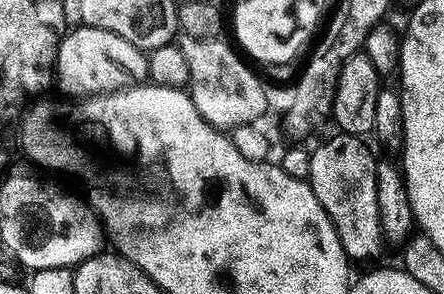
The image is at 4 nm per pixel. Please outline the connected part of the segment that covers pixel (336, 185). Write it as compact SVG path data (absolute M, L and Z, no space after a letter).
M335 134L323 139L319 143L322 145L310 152L310 189L338 231L347 257L354 262L376 255L378 244L383 243L378 222L378 164L366 143L361 136Z

